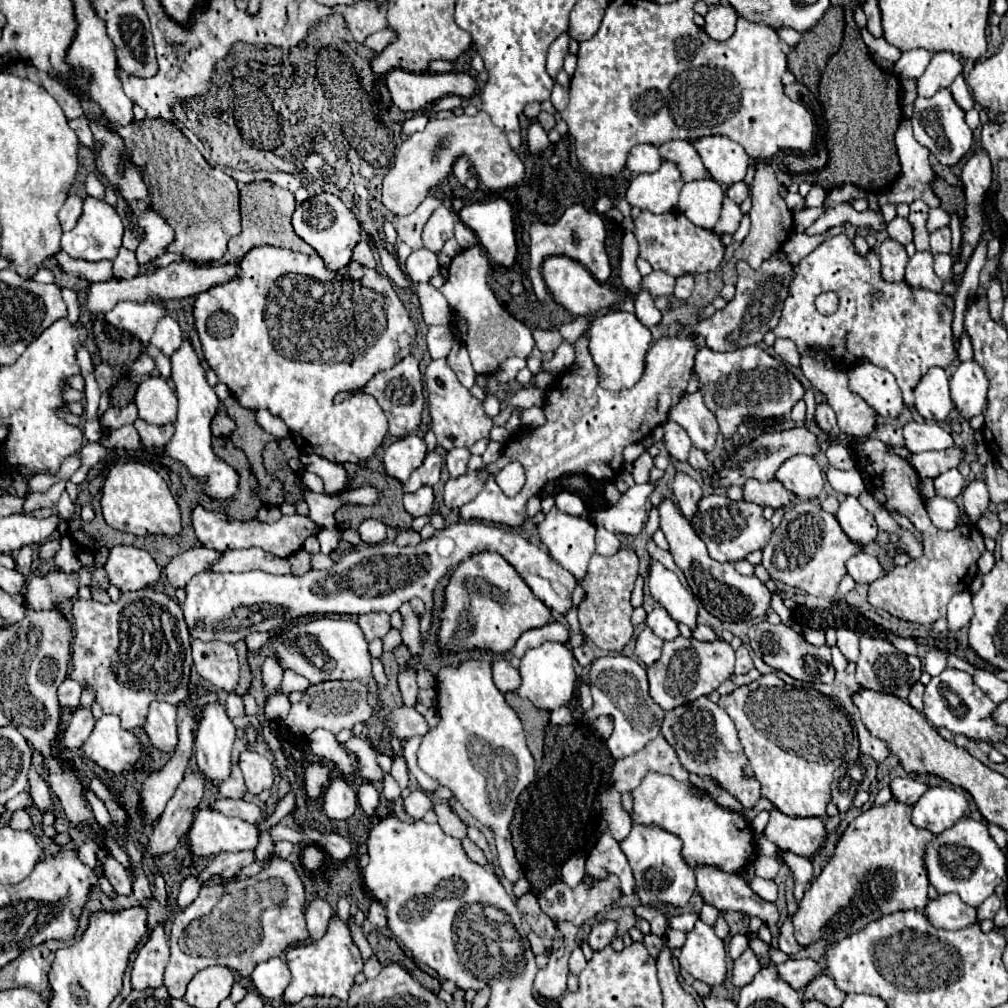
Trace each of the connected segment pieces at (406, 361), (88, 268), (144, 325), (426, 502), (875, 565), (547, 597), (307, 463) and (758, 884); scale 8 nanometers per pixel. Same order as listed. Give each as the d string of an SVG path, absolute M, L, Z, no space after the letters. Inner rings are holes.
M407 356L403 358L399 364L395 364L393 368L389 370L383 370L383 372L377 372L363 388L355 390L355 392L343 392L341 398L349 398L357 392L365 392L369 396L373 396L379 406L383 408L385 416L389 418L389 434L391 436L397 436L397 438L403 438L405 434L411 434L419 422L421 422L421 412L423 412L423 404L425 404L425 398L423 398L423 386L421 386L421 372L419 372L419 362L415 356Z
M65 252L57 254L57 262L59 266L73 276L85 278L89 282L105 282L109 280L111 274L111 260L101 260L101 262L85 262L85 260L75 260L71 256L67 256Z
M117 302L113 310L105 314L105 320L115 328L123 328L141 340L147 348L153 336L155 324L167 316L167 308L161 302Z
M429 486L419 488L417 492L411 492L411 494L403 494L403 506L413 518L429 514L431 504L433 504L433 490Z
M859 552L857 556L851 556L845 562L845 568L847 568L847 574L853 576L853 580L859 582L859 584L871 584L875 578L881 578L885 574L879 560L875 556L865 554L865 552Z
M457 522L439 530L431 540L423 540L417 546L401 548L397 544L379 542L375 546L365 546L341 556L329 572L309 570L301 578L291 574L273 576L265 572L199 572L187 584L187 600L181 608L193 638L205 642L221 640L227 644L235 644L251 632L271 632L277 626L285 628L295 618L305 614L391 614L399 610L403 602L409 602L415 596L425 602L427 614L431 614L433 590L447 570L485 550L501 554L547 608L565 614L573 606L571 592L577 586L573 574L561 568L543 548L497 526Z
M305 454L299 458L307 472L315 472L325 482L325 494L343 494L347 486L347 472L341 464L329 462L317 454Z
M753 876L749 880L749 888L761 898L761 900L767 900L767 902L775 902L777 900L777 884L773 880L765 880L765 878L759 878L759 876Z

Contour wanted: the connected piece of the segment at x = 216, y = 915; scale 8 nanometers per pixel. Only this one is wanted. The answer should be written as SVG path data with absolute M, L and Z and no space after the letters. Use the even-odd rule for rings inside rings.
M271 856L269 866L251 878L203 884L199 896L175 916L165 986L169 996L183 998L189 980L213 964L227 966L239 976L249 976L257 964L279 956L285 948L305 938L309 938L305 924L305 886L289 860Z

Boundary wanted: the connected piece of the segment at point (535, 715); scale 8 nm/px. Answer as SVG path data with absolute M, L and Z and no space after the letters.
M507 692L505 700L519 714L519 718L523 722L527 746L529 746L533 758L541 760L541 756L543 756L543 736L545 736L545 728L549 724L549 712L535 708L529 700L517 696L515 692Z

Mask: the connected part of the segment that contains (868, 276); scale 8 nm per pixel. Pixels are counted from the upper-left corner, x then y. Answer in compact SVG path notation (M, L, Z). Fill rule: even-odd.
M839 234L827 242L823 242L819 248L815 248L809 256L805 256L799 266L795 268L795 278L789 284L789 296L783 302L783 314L779 324L773 328L777 338L789 338L795 342L799 354L807 354L809 350L821 350L827 360L831 360L841 370L855 368L861 360L871 362L879 368L889 370L901 392L905 406L913 410L913 388L921 380L921 376L931 366L947 368L957 352L955 352L955 338L951 330L953 322L953 298L945 294L937 294L925 288L911 288L905 284L905 280L897 284L889 284L881 278L881 264L877 252L869 250L867 256L861 256L855 252L853 242ZM833 290L839 296L839 310L831 316L823 316L815 308L815 298L825 292Z

